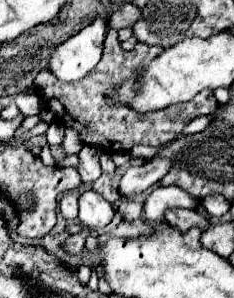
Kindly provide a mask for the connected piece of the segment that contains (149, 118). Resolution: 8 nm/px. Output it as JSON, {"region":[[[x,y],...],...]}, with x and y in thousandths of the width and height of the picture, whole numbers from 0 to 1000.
{"region":[[[462,104],[453,131],[444,131],[436,198],[359,265],[316,272],[316,279],[265,279],[214,238],[179,238],[179,245],[162,245],[162,258],[145,272],[145,299],[162,305],[179,346],[231,379],[248,413],[325,433],[359,480],[427,493],[444,513],[479,513],[479,507],[547,513],[581,487],[726,480],[769,453],[769,440],[829,393],[863,393],[872,379],[906,386],[932,366],[932,339],[906,305],[897,305],[897,319],[846,332],[846,366],[829,366],[838,379],[821,379],[821,366],[786,366],[778,352],[735,352],[718,366],[684,366],[658,379],[573,379],[573,372],[547,372],[538,359],[504,359],[504,352],[479,359],[470,332],[462,332],[470,292],[487,292],[487,279],[521,279],[530,265],[556,265],[590,225],[632,218],[684,171],[692,171],[692,158],[641,158],[615,144],[581,144],[581,158],[564,171],[521,171],[504,111]]]}

